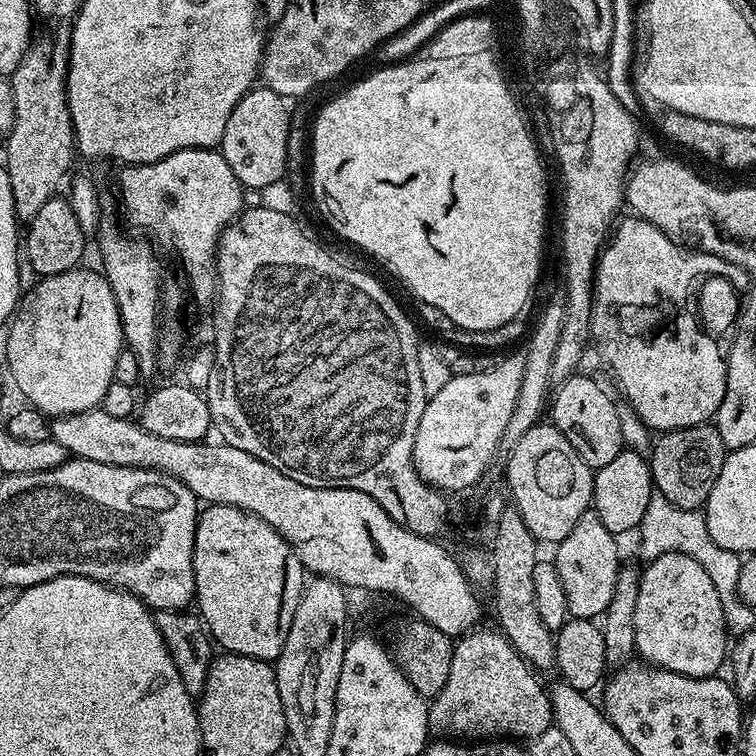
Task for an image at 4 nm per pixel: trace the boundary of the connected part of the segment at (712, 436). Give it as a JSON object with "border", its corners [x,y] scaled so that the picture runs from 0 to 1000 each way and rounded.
{"border":[[[946,560],[898,566],[866,579],[868,589],[860,602],[866,649],[898,672],[930,673],[939,659],[939,648],[944,648],[944,638],[950,638],[950,627],[955,627],[960,602],[955,574],[950,574]]]}

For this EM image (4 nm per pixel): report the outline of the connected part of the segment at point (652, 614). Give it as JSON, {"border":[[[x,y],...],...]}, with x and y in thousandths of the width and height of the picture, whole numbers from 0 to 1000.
{"border":[[[896,730],[858,741],[854,750],[847,758],[844,802],[839,802],[836,824],[839,853],[852,866],[848,869],[866,882],[903,894],[946,896],[952,877],[959,877],[964,866],[966,837],[939,759],[918,738]]]}

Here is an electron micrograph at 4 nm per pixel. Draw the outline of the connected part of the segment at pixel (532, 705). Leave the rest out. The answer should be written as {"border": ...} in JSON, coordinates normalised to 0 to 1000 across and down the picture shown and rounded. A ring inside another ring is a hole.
{"border":[[[626,833],[602,848],[595,894],[587,911],[570,922],[566,931],[570,972],[577,976],[681,976],[702,981],[731,962],[726,917],[704,896],[705,885],[665,836],[635,835]]]}

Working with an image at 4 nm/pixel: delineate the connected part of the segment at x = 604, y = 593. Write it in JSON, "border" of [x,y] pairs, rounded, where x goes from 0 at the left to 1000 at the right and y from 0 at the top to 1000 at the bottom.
{"border":[[[775,680],[762,692],[759,701],[754,701],[750,712],[734,721],[733,730],[735,730],[735,735],[733,734],[735,758],[741,761],[741,769],[751,792],[753,816],[765,820],[798,816],[812,791],[812,770],[823,750],[823,743],[817,738],[817,722],[812,705],[802,701],[802,696],[796,696],[796,690],[787,680]]]}

